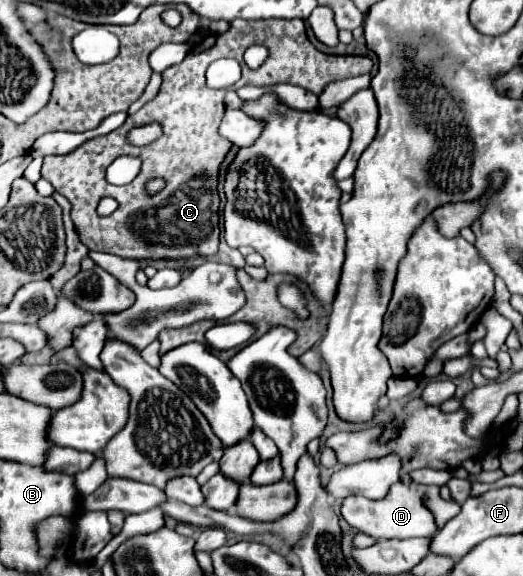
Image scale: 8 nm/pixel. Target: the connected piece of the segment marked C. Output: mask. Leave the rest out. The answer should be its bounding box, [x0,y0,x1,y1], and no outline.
[41,20,373,260]

